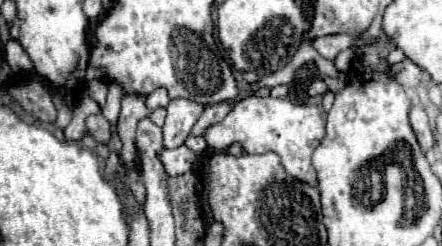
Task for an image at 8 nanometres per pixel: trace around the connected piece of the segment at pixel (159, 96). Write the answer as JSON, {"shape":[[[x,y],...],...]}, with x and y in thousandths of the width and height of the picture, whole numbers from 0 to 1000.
{"shape":[[[355,362],[355,370],[346,370],[342,386],[333,386],[328,419],[333,419],[333,443],[337,443],[337,451],[351,451],[355,435],[378,435],[378,419],[382,419],[378,370],[373,370],[373,362]]]}

